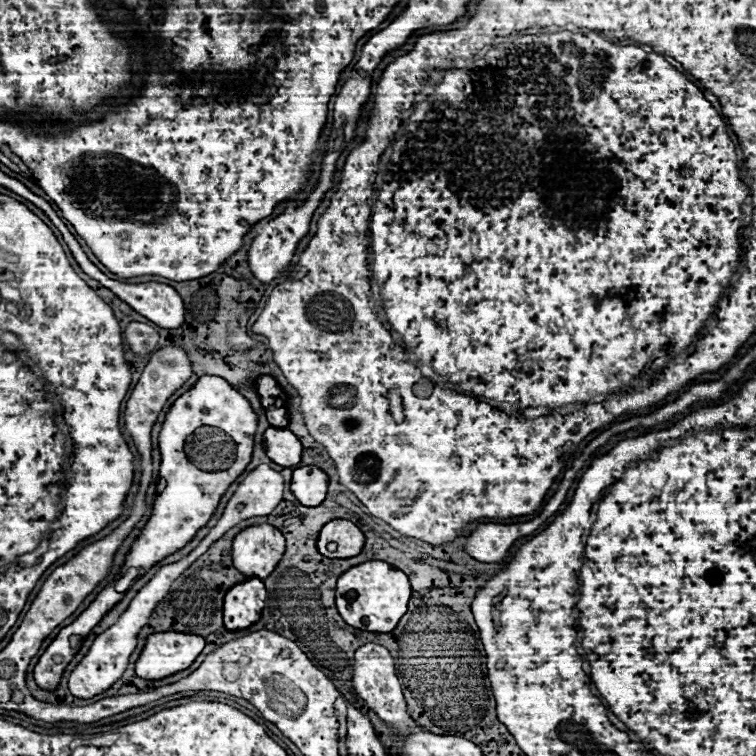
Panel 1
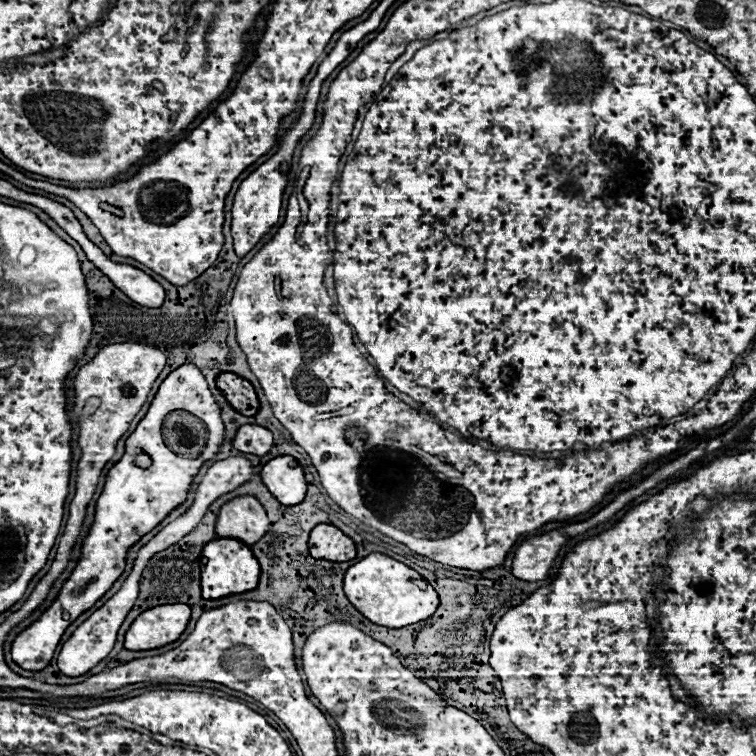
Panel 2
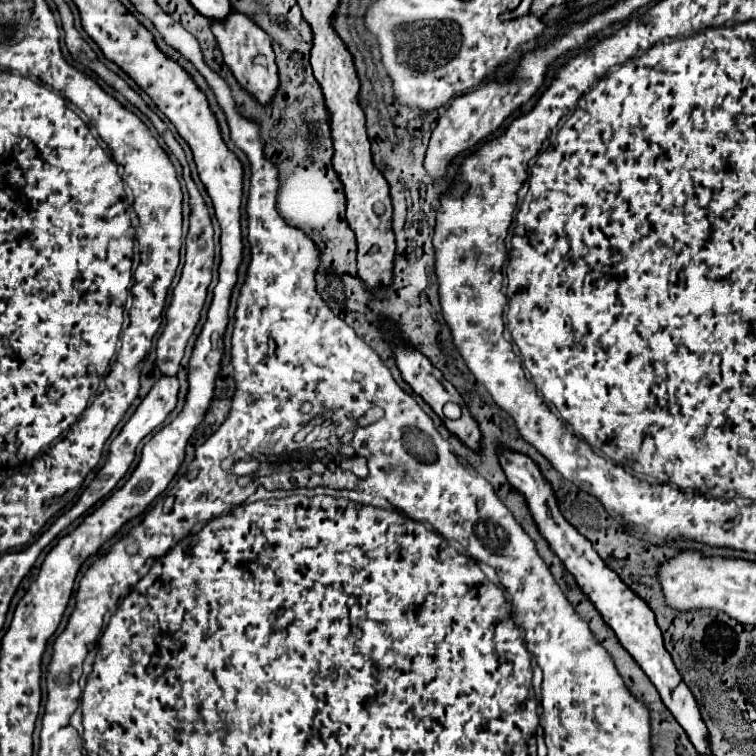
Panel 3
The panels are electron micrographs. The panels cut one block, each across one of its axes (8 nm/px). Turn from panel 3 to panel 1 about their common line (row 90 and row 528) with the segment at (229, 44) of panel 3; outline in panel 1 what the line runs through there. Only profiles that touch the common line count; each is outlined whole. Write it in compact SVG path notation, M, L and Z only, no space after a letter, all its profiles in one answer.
M270 524L242 530L232 544L234 568L246 578L268 578L286 550L282 532Z

